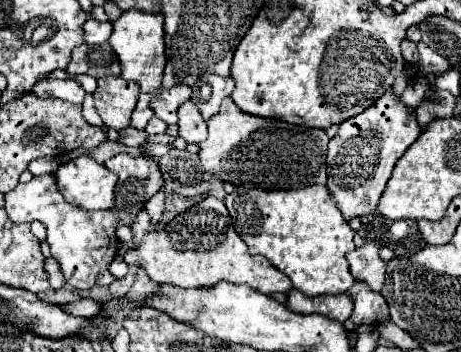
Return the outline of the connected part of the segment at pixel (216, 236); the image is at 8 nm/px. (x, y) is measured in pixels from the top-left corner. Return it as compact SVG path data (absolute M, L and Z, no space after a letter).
M207 197L193 209L175 217L159 231L145 235L141 247L129 253L133 263L147 271L157 283L169 283L183 289L207 289L219 281L245 283L259 293L289 293L291 281L279 269L275 269L265 257L249 255L247 245L235 233L231 217L223 201Z

